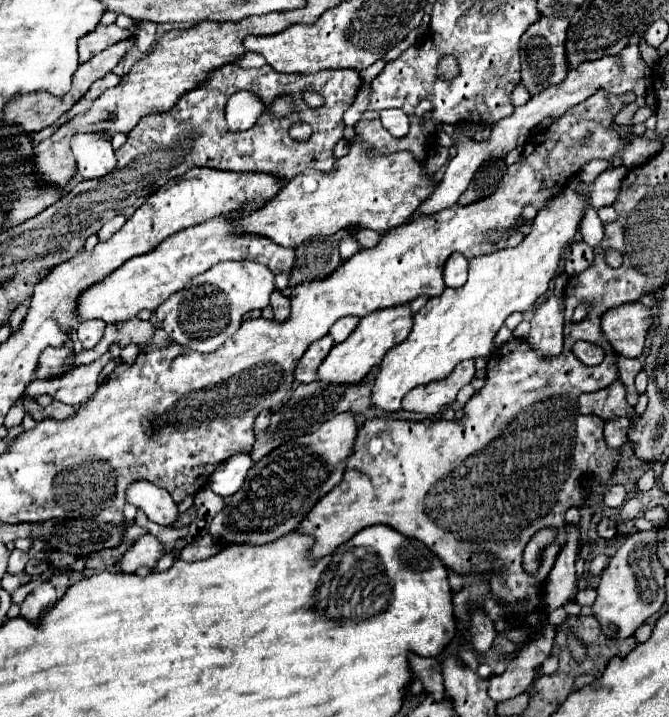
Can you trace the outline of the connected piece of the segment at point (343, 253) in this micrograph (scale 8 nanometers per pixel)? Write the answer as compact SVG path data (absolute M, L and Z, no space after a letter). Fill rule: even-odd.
M354 236L344 238L344 240L340 242L340 258L342 258L342 262L346 262L346 260L348 260L350 256L354 256L358 250L360 250L360 246L358 246L358 242L356 242Z

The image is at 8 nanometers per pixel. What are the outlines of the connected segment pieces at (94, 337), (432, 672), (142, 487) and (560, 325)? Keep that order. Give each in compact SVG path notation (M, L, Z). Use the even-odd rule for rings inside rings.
M86 320L82 324L78 324L78 338L82 342L84 348L94 348L98 344L98 340L102 338L104 334L104 328L106 324L100 322L100 320Z
M410 654L410 664L414 668L414 674L422 680L426 694L432 694L434 700L444 700L442 662L438 658L418 658Z
M134 482L126 492L126 500L144 510L156 524L174 526L178 522L178 504L172 500L168 490L158 488L152 482Z
M550 296L540 304L530 320L532 330L528 342L534 350L546 356L558 356L562 352L564 340L564 302L558 296Z

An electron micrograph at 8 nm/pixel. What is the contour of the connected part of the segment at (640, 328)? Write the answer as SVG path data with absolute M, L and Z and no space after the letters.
M640 302L622 304L602 316L602 330L608 342L626 358L638 358L644 352L646 334L652 324L652 310Z

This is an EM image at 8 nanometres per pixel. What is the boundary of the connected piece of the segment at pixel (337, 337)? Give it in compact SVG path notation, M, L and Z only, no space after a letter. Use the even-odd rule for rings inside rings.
M346 316L346 318L338 320L338 322L330 328L330 332L328 332L328 334L334 338L334 342L336 342L336 344L340 344L340 342L344 342L344 340L348 338L348 334L356 328L358 320L360 320L360 318L356 318L356 316Z

